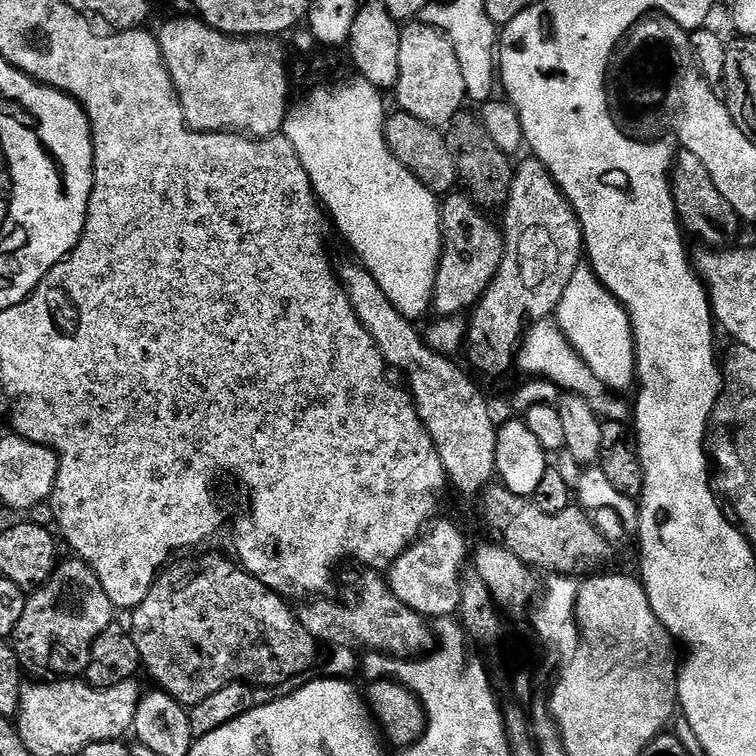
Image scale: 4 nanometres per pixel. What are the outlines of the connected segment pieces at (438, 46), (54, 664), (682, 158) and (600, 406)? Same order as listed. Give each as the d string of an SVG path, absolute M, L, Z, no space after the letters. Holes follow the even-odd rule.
M412 22L407 25L401 31L400 34L400 45L398 46L398 82L394 89L394 95L398 103L399 111L410 114L414 118L418 118L422 122L426 122L430 126L435 128L443 129L452 123L453 118L458 115L465 107L466 101L468 100L468 91L466 90L466 81L462 79L462 66L458 66L458 54L454 54L454 46L449 40L444 37L444 33L438 28L431 28L430 25L423 22Z
M71 558L65 562L57 563L55 570L48 581L35 589L29 596L21 621L12 635L12 647L21 663L32 666L44 666L60 678L72 678L81 675L89 662L92 644L105 631L113 625L112 615L114 609L110 598L106 598L106 590L102 590L102 582L98 582L98 574L86 561Z
M681 151L677 155L676 162L670 173L672 178L672 193L674 194L674 206L685 233L697 236L701 245L712 250L720 250L731 245L732 240L742 229L742 221L738 214L734 214L734 206L722 198L718 186L714 186L714 178L710 178L710 170L702 166L701 160L695 155Z
M536 322L527 329L518 353L518 368L525 372L528 378L548 380L555 384L558 389L573 396L582 396L591 403L592 409L597 416L605 421L627 421L630 416L630 408L620 400L611 400L611 395L596 396L602 392L599 381L591 372L590 366L579 356L574 346L570 344L555 322ZM596 396L596 397L595 397ZM628 416L628 417L627 417Z

